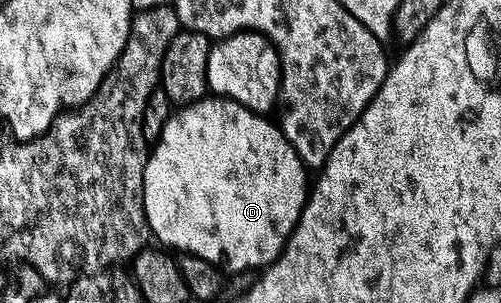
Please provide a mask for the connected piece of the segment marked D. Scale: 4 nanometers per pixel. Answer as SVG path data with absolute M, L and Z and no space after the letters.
M220 96L200 98L197 102L191 103L190 106L182 106L176 112L170 113L161 137L156 139L155 145L150 149L149 159L143 172L145 224L148 233L152 237L154 234L162 242L158 242L162 247L194 254L225 272L228 270L253 270L256 266L265 268L268 267L269 263L277 260L281 251L285 249L286 242L289 241L289 235L297 226L297 221L301 218L301 209L305 207L307 201L307 182L305 186L307 167L295 152L293 145L286 140L280 125L273 123L272 126L265 118L268 117L249 110L246 106L240 106L238 102L232 102L229 98Z

